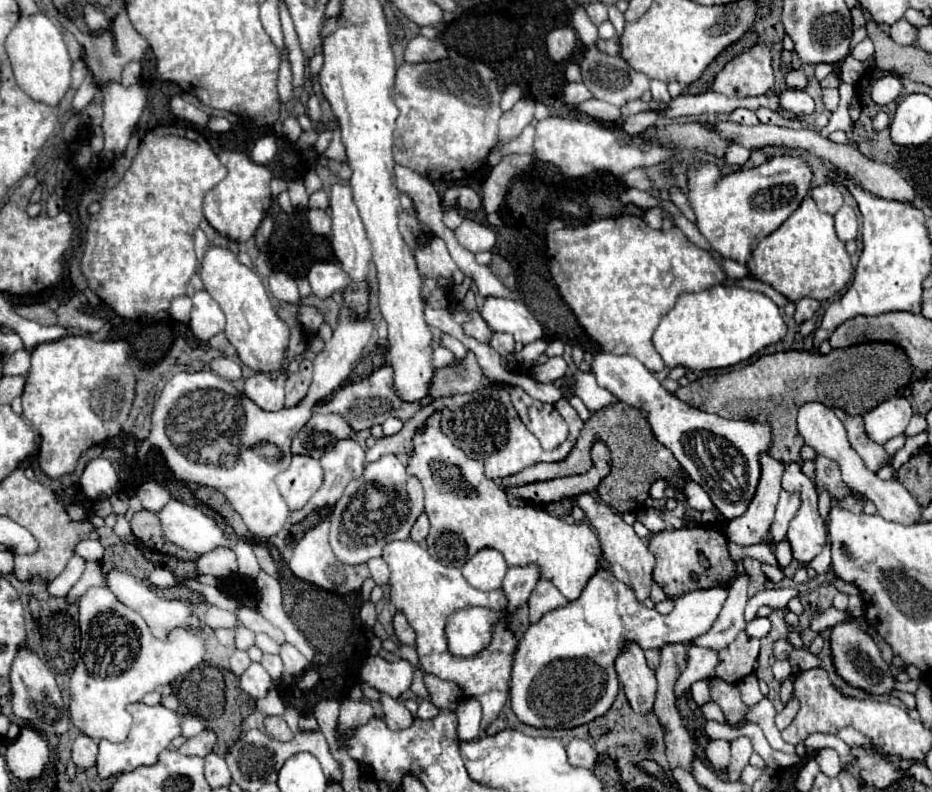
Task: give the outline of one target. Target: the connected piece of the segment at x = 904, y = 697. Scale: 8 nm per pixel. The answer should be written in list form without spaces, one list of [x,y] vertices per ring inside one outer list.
[[[847,614],[847,618],[839,624],[835,624],[831,628],[831,638],[829,638],[829,646],[831,646],[831,658],[833,658],[833,668],[837,670],[837,674],[851,686],[851,688],[861,688],[869,694],[889,694],[893,698],[899,698],[907,708],[915,708],[915,696],[901,692],[895,688],[895,674],[891,672],[891,664],[887,664],[881,656],[881,650],[877,648],[877,644],[873,642],[873,638],[863,632],[865,624],[865,616],[851,616]]]

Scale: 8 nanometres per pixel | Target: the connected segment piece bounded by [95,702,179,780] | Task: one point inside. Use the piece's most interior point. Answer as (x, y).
(153, 728)

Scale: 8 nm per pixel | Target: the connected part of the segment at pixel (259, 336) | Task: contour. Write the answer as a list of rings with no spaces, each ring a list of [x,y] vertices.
[[[211,246],[207,250],[199,272],[205,290],[221,306],[227,318],[225,336],[235,346],[239,360],[251,370],[265,372],[271,378],[277,378],[283,372],[287,372],[283,368],[283,360],[289,346],[289,326],[273,310],[263,280],[251,268],[239,264],[231,250],[217,248],[217,246]]]

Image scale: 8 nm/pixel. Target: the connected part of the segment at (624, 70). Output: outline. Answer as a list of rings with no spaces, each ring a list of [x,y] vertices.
[[[595,48],[587,50],[581,60],[581,76],[593,98],[615,104],[617,108],[641,98],[649,90],[645,74],[635,72],[621,56],[609,56]]]

